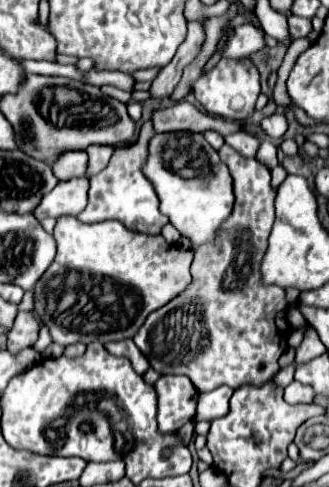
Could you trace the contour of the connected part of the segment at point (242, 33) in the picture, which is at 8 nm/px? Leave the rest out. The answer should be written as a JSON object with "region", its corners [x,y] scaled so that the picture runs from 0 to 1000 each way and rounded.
{"region":[[[760,47],[729,51],[711,60],[711,68],[699,72],[687,101],[675,105],[681,121],[742,121],[778,105],[790,105],[802,97],[802,80],[796,80],[796,64]]]}

